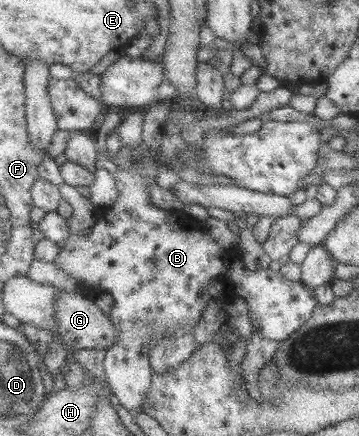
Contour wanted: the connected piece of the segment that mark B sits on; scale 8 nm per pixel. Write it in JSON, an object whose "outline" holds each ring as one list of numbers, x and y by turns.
{"outline":[[120,170,117,173,117,189,119,189,119,198,115,200,115,204,113,207,107,209,107,212,103,214,105,216,105,226,99,226,99,224,94,224,91,228,87,230,82,230,79,232,71,232,69,234,69,238,65,238,63,242,59,244,59,249,61,252,57,254,57,258,55,258,55,263,59,265,59,268,65,270,65,272,73,275,73,277,77,278,83,288,91,288,93,292,97,290,97,292,108,293,112,296,114,303,113,308,110,312,109,317,113,319,113,323,115,323,115,327,117,327,117,331,119,331,119,336,117,336,117,342,111,348,106,350,105,358,104,358,104,372,106,373,106,378,108,383,111,386,112,392,114,396,117,397,121,406,127,409,129,412,137,412,142,409,143,401,145,401,145,394,148,394,149,388,153,384,153,374,154,370,152,367,152,363,150,362,151,350,157,346,157,340,161,338,161,334,163,332,167,332,167,330,173,330,175,326,195,326,195,324,199,324,201,322,201,318,203,318,203,310,216,300,221,303,222,306,226,307,229,305,231,299,235,296,237,298,242,298,249,310,249,317,251,320,251,324,253,328,257,328,257,332,261,334,261,336,265,336,265,338,269,338,269,340,275,340,279,342,283,342,287,340,287,338,291,337,293,333,297,332,306,322,311,320,312,314,317,306,317,299,313,297,311,291,307,285,304,284,301,280,288,280,281,274,279,271,273,271,271,269,263,269,258,271,252,271,248,267,246,267,243,262,238,261,237,254,231,250,225,249,225,247,221,246,219,242,215,241,215,237,211,235,211,233,207,232,207,228,205,232,201,230,201,228,195,228,195,220,193,224,185,224,185,220,183,220,183,224,177,224,177,220,179,220,179,212,177,212,177,216,171,216,175,212,165,212,165,210,161,210,161,208,157,208,155,204,150,199,149,195,149,186,152,183,155,183,155,180,151,178,151,176,145,174,137,174,137,170]]}

